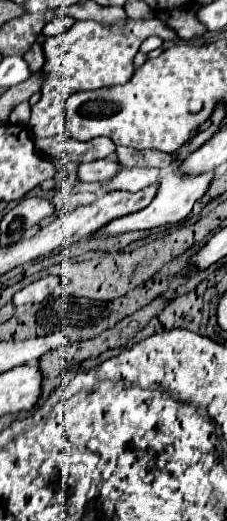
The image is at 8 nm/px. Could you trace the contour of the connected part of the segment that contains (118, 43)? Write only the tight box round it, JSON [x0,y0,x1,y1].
[30,18,180,138]

